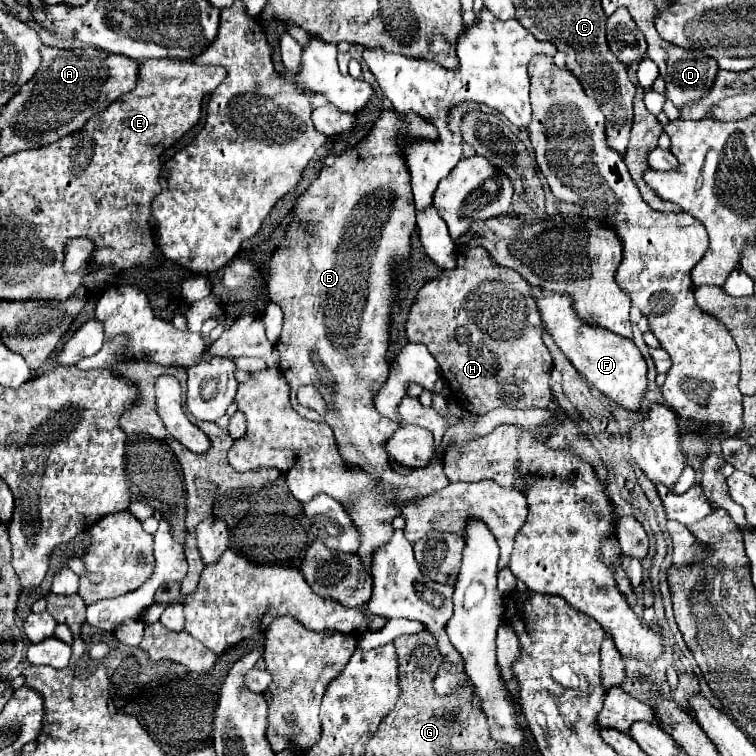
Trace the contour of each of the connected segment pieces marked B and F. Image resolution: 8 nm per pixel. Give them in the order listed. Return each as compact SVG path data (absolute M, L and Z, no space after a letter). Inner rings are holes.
M384 108L378 116L378 120L374 122L374 126L370 128L370 132L358 140L356 146L348 148L344 154L336 156L336 162L332 166L324 166L320 170L320 176L312 182L312 186L298 198L298 204L296 204L296 214L294 214L294 220L286 232L286 238L282 242L282 246L274 252L272 256L272 262L270 262L270 280L268 280L268 296L272 302L276 302L282 312L284 312L284 328L282 328L282 334L276 342L276 350L280 352L280 372L284 374L288 386L290 386L290 398L292 398L292 406L298 414L302 414L302 418L308 418L308 420L320 420L320 422L326 422L332 430L334 430L334 436L336 436L336 442L338 442L338 450L342 454L342 458L346 462L352 462L352 464L358 464L358 466L364 466L364 470L368 470L370 474L378 476L378 478L386 478L388 482L392 482L396 488L398 488L398 500L410 500L410 498L416 498L416 496L428 496L432 492L438 492L442 490L444 486L448 486L448 478L444 474L444 466L442 466L442 460L438 456L432 458L432 462L428 466L413 469L408 475L398 474L390 468L388 464L388 452L386 452L386 442L388 438L396 432L398 424L384 418L376 406L374 406L374 396L378 394L378 390L386 384L388 380L388 374L390 374L390 364L386 362L386 350L388 350L388 314L392 310L392 304L396 302L398 298L398 292L396 292L396 286L394 286L394 260L404 260L410 252L410 234L412 230L416 228L416 210L414 210L414 202L412 202L412 186L410 186L410 174L408 174L408 164L406 164L406 158L404 158L404 148L406 148L406 142L422 142L422 140L428 140L428 142L438 142L438 130L436 126L432 126L432 122L428 122L426 118L418 116L418 114L406 114L404 118L400 118L392 108ZM300 386L314 386L322 396L324 400L330 404L330 412L320 416L316 410L312 408L306 408L306 406L300 406L300 402L296 400L296 394L298 394L298 388Z
M532 288L532 292L538 302L538 310L542 322L546 324L546 330L554 336L554 342L568 356L578 374L584 376L592 388L614 400L618 406L632 412L640 412L640 404L648 388L648 368L636 344L608 330L582 324L576 314L572 314L572 302L568 302L568 294L552 294L542 288Z

